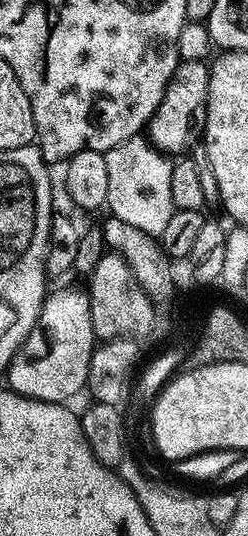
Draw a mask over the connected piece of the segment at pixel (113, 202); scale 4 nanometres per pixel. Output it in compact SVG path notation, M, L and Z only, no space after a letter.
M138 135L129 140L113 145L105 152L107 163L107 199L105 205L108 212L124 223L147 232L153 238L160 238L173 214L171 199L170 158L154 149L144 136Z

